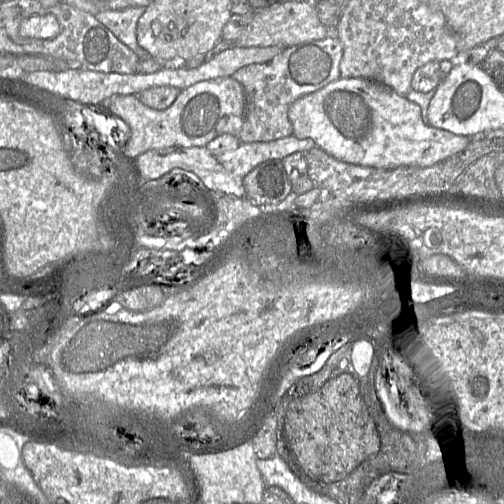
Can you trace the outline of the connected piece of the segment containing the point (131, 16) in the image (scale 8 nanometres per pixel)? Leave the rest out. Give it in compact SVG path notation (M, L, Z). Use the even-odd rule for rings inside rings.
M129 7L123 10L108 10L97 13L95 18L105 25L140 60L152 58L137 42L137 23L146 7Z

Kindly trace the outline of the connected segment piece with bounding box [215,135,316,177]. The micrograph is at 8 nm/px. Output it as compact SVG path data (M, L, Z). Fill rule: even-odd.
M294 135L280 138L269 142L252 142L242 143L235 150L223 152L222 154L215 155L218 162L231 174L245 177L257 165L267 160L282 160L286 156L295 152L307 152L308 150L316 147L316 143L310 139L299 139Z

